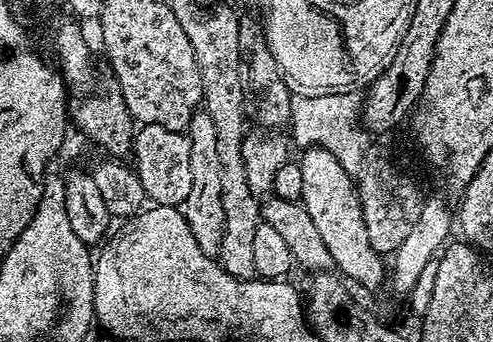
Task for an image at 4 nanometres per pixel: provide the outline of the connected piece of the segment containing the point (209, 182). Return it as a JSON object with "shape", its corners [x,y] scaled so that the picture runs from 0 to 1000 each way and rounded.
{"shape":[[[412,325],[394,330],[379,380],[387,465],[387,558],[371,602],[375,649],[396,711],[422,746],[438,743],[452,699],[452,588],[444,558],[444,465],[436,456],[436,365]]]}

